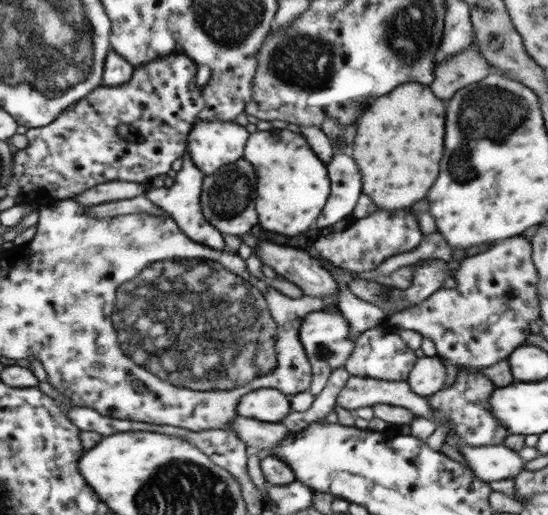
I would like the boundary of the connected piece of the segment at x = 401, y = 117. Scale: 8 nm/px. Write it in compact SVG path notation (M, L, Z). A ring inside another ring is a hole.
M408 83L406 87L398 87L398 91L390 91L388 95L378 97L358 119L358 127L362 127L362 131L358 131L358 143L354 143L352 157L362 173L362 191L370 195L376 207L402 209L426 197L428 189L438 177L438 163L444 151L444 113L444 103L436 95L432 95L428 87Z

